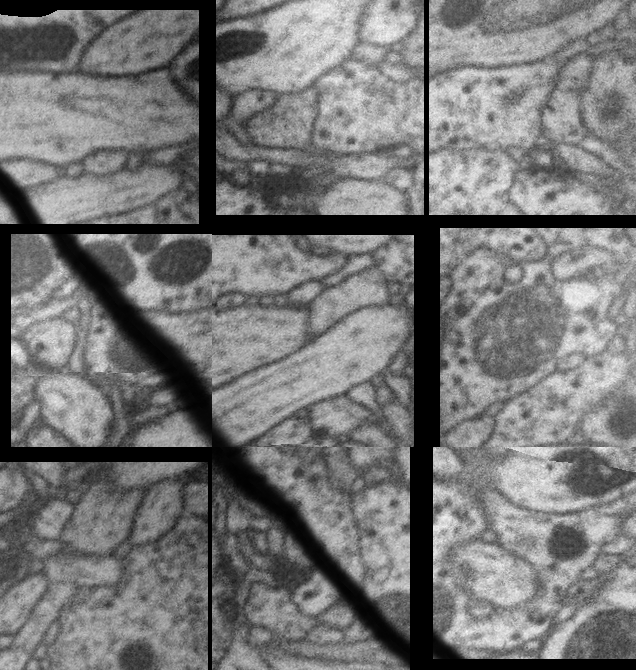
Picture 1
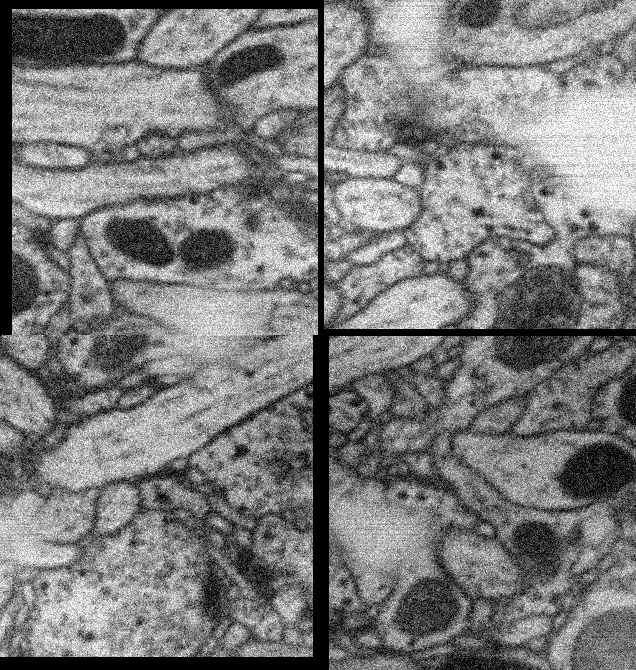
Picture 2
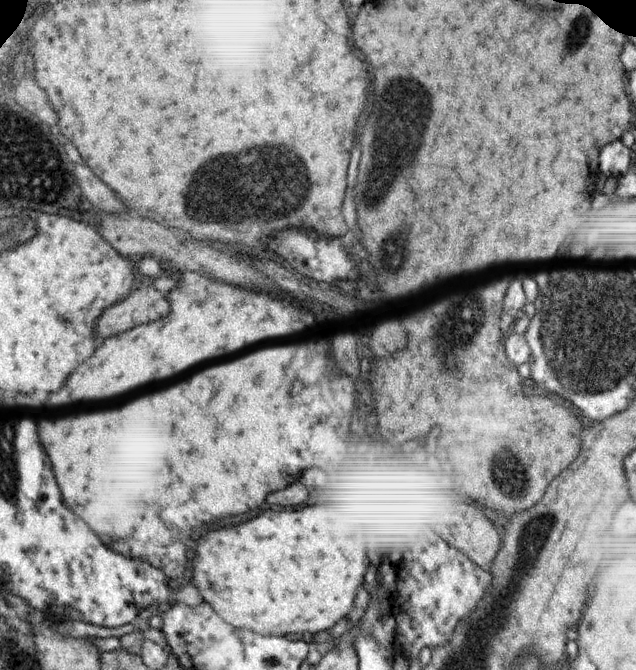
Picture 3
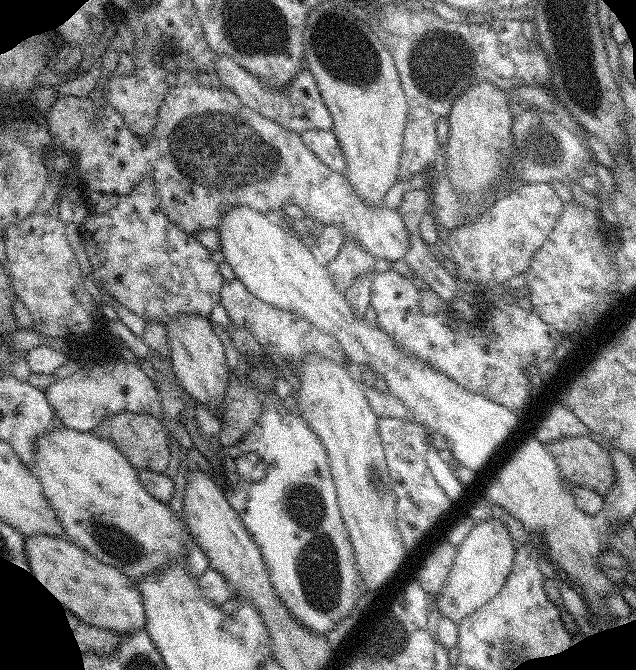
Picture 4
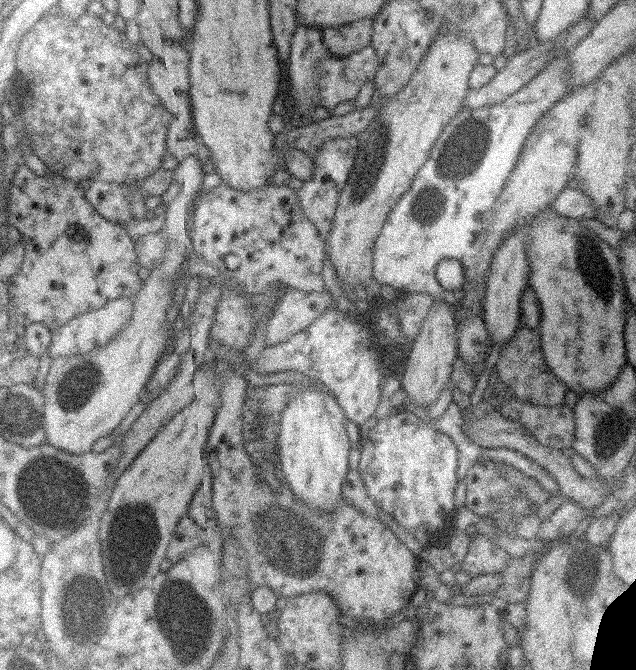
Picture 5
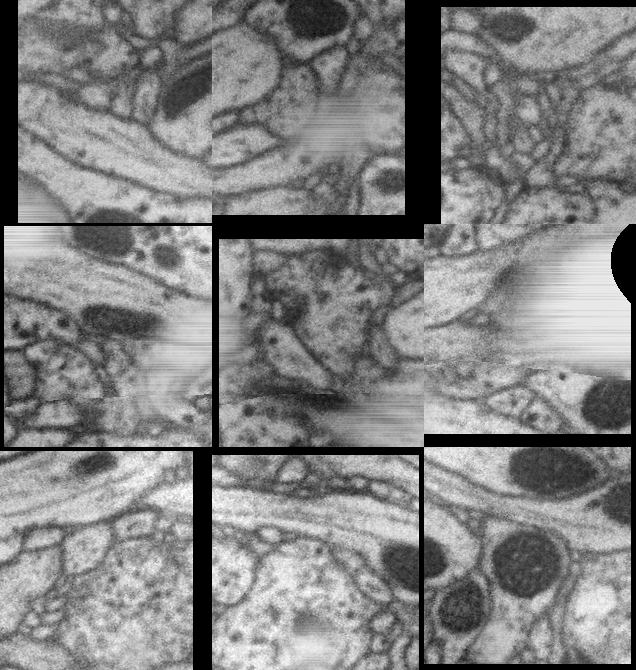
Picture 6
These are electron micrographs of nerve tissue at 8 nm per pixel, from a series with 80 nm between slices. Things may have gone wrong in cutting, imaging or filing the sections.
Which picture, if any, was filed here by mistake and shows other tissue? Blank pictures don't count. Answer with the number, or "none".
3

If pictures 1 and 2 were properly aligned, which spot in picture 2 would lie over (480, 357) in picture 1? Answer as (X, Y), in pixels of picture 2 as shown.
(500, 344)

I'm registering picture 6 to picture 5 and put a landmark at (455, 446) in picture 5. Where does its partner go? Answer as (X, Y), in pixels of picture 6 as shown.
(372, 163)

